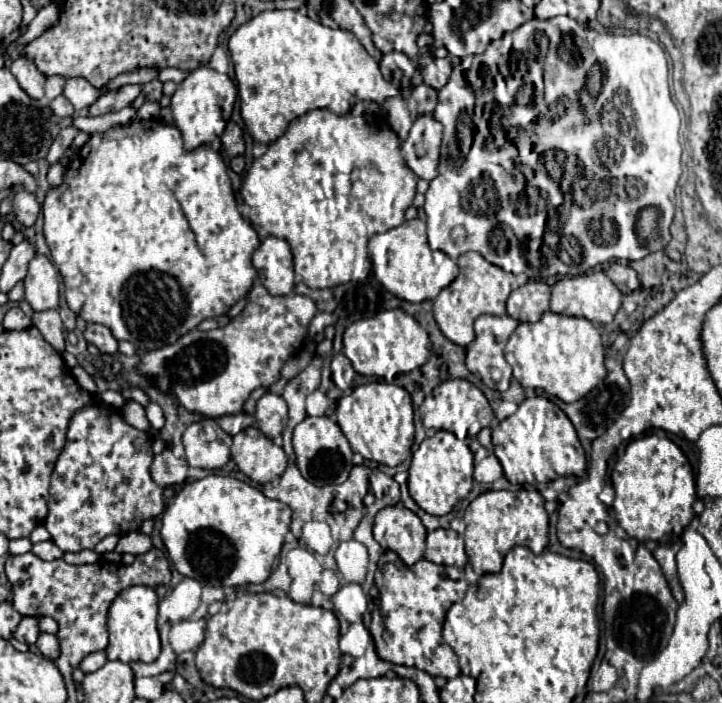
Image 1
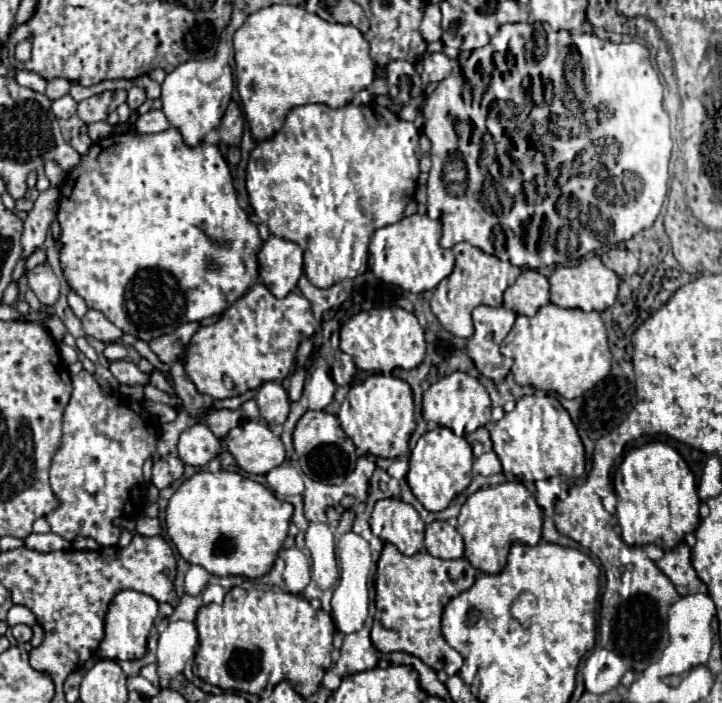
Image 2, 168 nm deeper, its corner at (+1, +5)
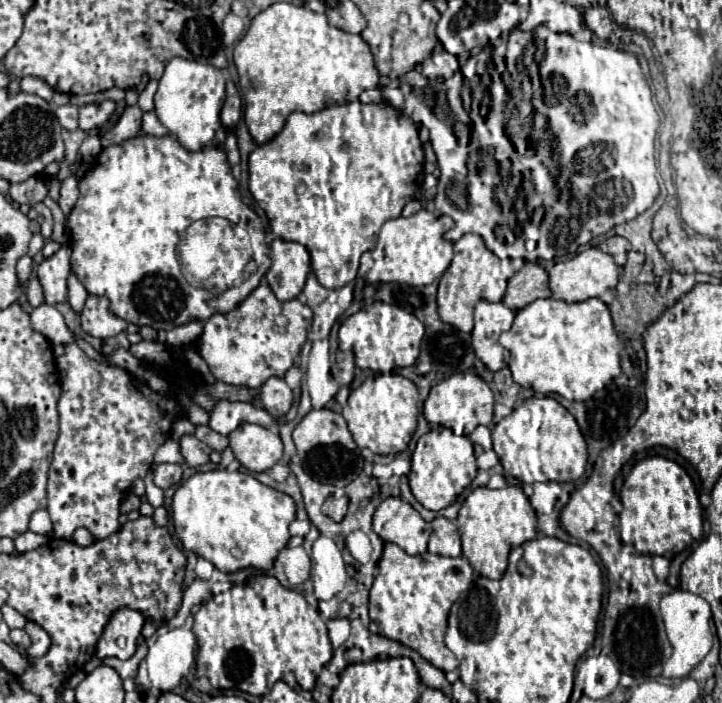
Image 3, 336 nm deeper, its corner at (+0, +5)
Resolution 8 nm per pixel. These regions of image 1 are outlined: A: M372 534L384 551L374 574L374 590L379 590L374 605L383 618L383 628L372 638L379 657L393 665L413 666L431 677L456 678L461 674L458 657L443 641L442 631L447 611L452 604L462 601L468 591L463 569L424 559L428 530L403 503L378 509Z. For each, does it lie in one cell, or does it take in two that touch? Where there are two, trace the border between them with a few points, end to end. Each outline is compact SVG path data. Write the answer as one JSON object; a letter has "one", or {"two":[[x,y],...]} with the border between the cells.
{"A":{"two":[[384,551],[390,549],[406,564],[412,564],[419,559],[423,559]]}}

